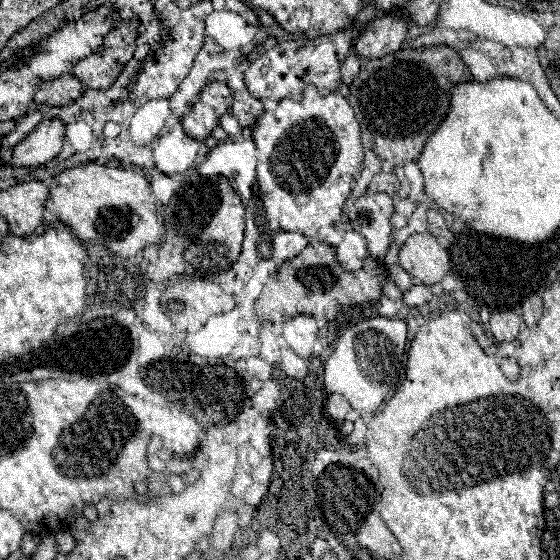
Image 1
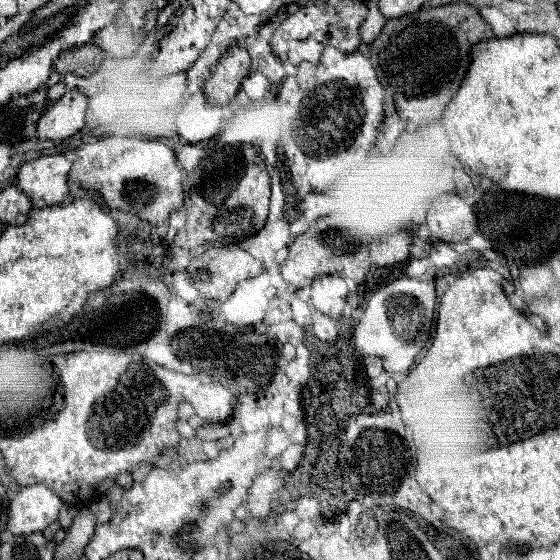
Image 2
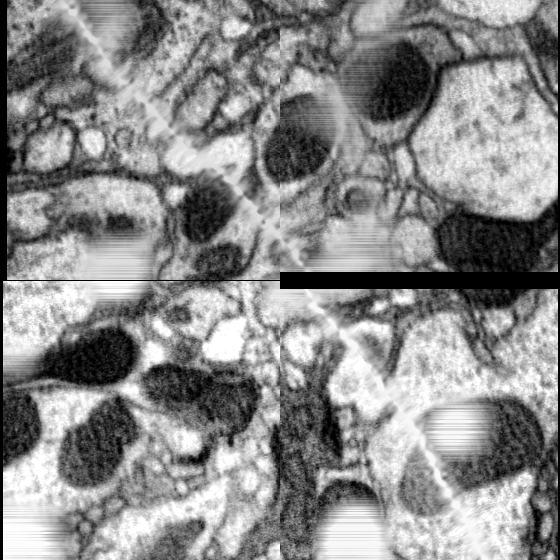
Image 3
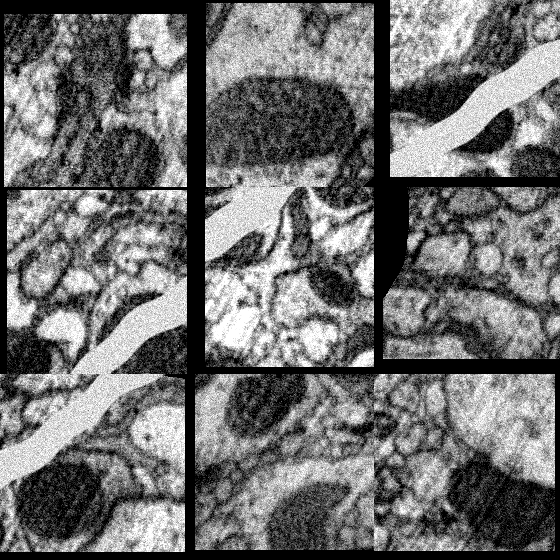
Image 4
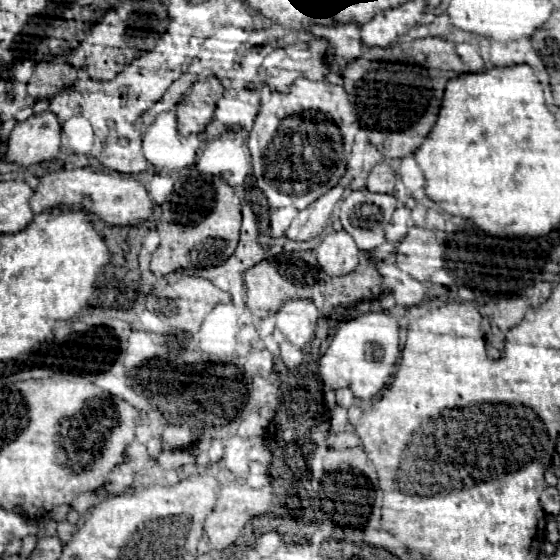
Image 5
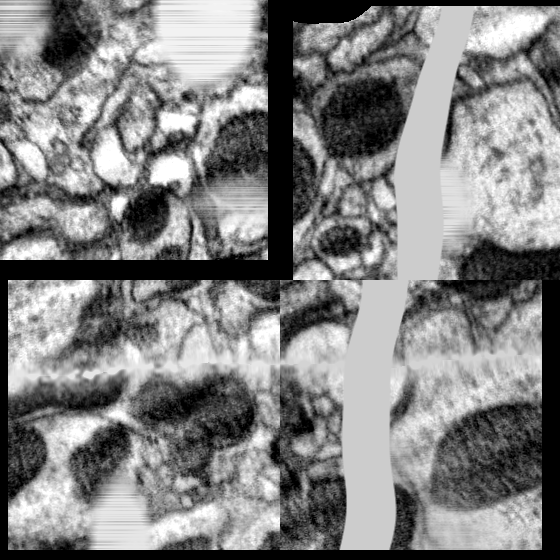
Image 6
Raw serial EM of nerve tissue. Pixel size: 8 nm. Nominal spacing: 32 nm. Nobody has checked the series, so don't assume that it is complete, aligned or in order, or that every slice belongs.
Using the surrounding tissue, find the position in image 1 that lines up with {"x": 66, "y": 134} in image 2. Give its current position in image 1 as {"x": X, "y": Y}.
{"x": 41, "y": 161}

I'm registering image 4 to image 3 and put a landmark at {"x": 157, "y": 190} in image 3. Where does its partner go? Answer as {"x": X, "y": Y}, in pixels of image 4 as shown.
{"x": 541, "y": 317}

